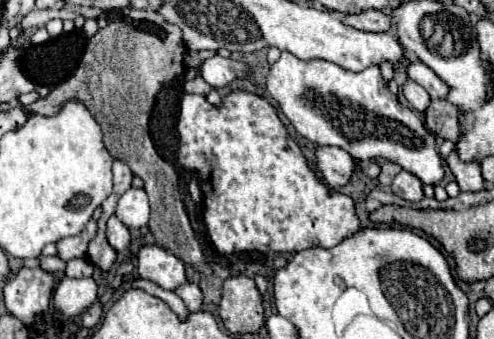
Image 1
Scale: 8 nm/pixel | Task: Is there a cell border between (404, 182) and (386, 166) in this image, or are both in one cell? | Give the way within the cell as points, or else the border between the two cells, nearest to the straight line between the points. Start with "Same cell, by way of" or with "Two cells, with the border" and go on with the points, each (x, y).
Two cells, with the border (389, 190), (390, 186), (392, 185), (393, 179), (402, 170)

